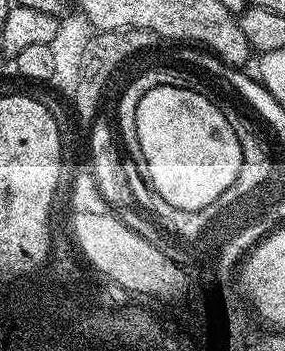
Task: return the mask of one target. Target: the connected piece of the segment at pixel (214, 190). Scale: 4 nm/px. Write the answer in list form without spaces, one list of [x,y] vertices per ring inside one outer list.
[[[175,87],[153,88],[139,101],[137,111],[138,141],[143,153],[143,170],[154,192],[175,205],[176,210],[199,210],[222,196],[239,174],[243,153],[235,130],[229,124],[230,116],[224,115],[200,90]]]

